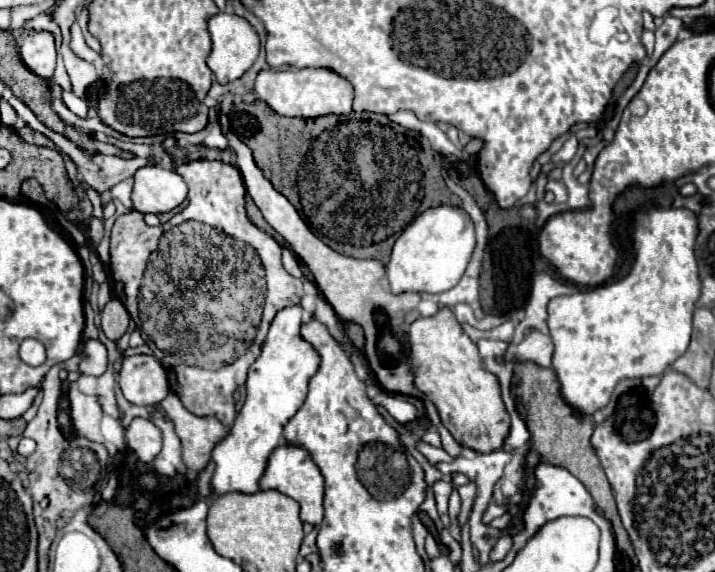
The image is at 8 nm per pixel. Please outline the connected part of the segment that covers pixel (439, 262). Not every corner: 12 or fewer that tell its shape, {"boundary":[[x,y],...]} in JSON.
{"boundary":[[439,205],[395,241],[393,293],[443,293],[475,247],[469,215]]}

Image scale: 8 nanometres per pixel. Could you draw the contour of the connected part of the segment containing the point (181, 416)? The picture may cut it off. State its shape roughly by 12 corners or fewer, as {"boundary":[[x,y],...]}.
{"boundary":[[175,393],[161,401],[181,439],[185,465],[199,473],[227,435],[215,417],[187,411]]}

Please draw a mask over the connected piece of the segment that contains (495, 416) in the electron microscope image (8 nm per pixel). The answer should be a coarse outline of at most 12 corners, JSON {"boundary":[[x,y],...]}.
{"boundary":[[453,311],[409,323],[415,387],[455,441],[501,449],[499,383]]}

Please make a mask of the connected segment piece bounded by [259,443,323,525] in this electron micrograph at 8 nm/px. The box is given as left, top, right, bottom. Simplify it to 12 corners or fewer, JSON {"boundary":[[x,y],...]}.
{"boundary":[[279,445],[259,485],[323,521],[323,475],[305,449]]}

